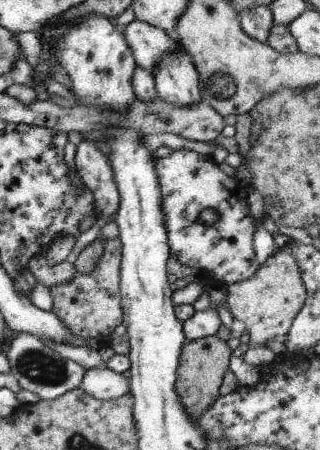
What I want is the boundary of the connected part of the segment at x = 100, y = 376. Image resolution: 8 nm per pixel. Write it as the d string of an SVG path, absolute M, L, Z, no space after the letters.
M92 367L84 371L78 388L99 401L107 401L122 396L128 390L127 379L108 367Z

